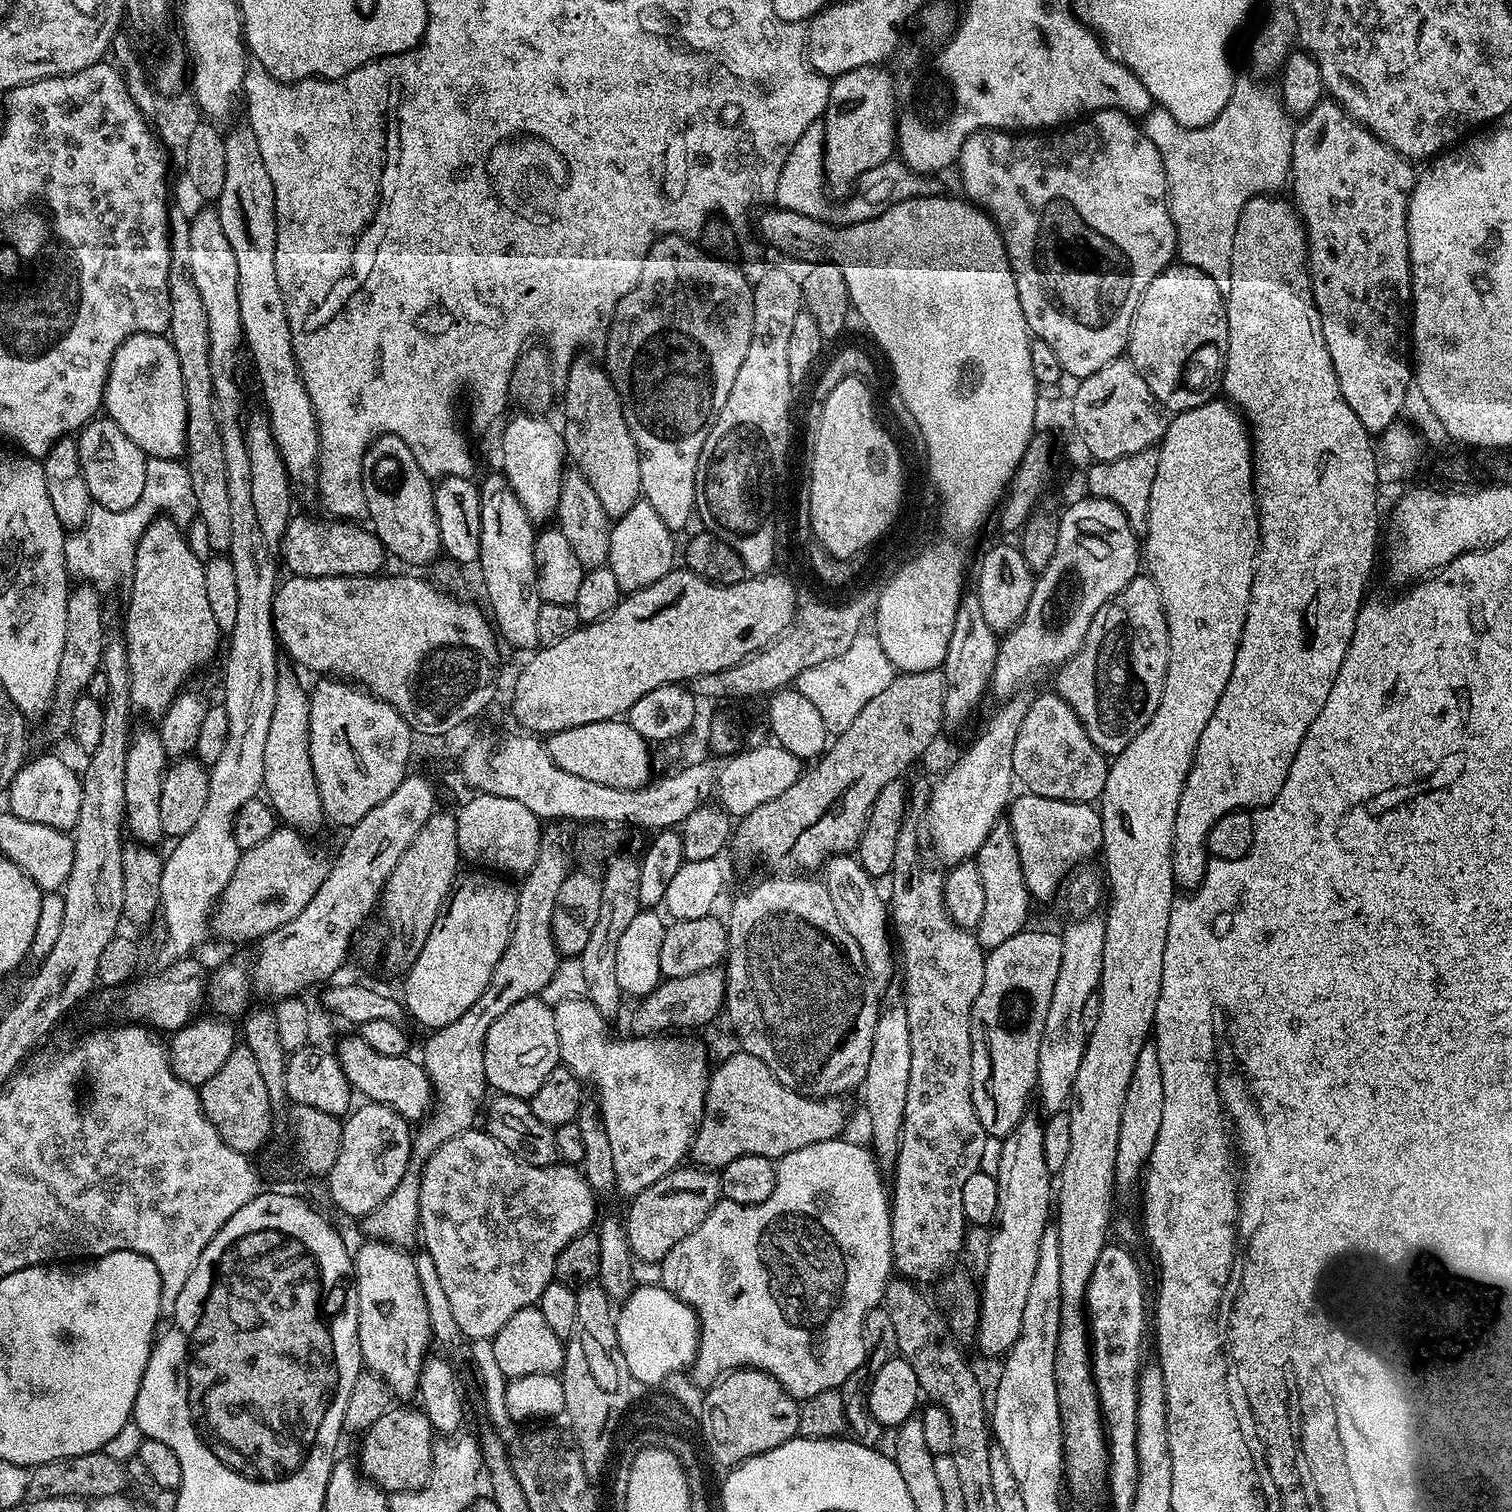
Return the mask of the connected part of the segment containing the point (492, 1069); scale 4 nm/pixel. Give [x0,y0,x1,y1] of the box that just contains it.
[484,996,560,1098]

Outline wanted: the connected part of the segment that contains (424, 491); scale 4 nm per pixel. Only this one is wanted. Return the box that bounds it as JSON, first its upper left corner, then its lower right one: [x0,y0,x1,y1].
[365,462,441,564]

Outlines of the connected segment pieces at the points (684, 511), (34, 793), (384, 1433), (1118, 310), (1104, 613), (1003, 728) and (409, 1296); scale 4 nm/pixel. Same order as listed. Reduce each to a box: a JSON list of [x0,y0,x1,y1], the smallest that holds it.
[[602,234,754,530],[6,756,82,830],[358,1407,434,1492],[958,108,1177,378],[1054,574,1168,758],[926,694,1030,866],[354,1239,434,1397]]

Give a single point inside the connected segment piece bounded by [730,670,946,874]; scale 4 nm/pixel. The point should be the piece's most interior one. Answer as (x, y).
(823, 815)

